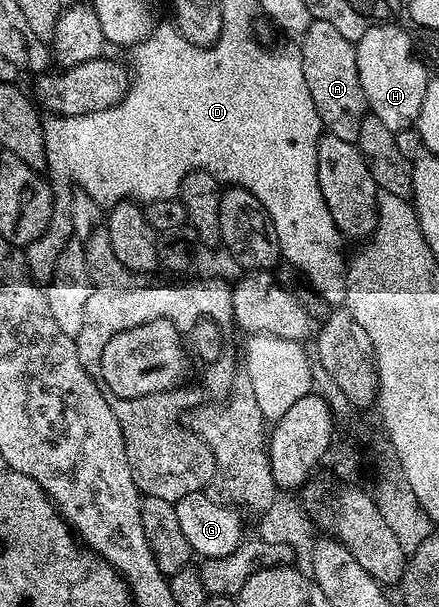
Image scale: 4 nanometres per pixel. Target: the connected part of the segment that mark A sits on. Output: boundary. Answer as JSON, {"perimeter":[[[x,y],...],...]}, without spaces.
{"perimeter":[[[311,20],[308,31],[300,34],[300,41],[304,80],[308,83],[308,92],[312,94],[312,103],[316,103],[323,130],[336,135],[336,139],[357,142],[360,123],[364,123],[368,108],[360,83],[360,71],[357,70],[355,42],[344,39],[332,23],[315,20]]]}

